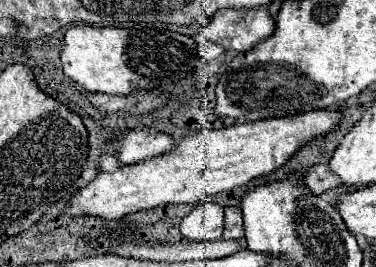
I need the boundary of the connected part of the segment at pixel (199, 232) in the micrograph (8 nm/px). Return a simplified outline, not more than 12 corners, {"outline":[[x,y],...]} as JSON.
{"outline":[[200,202],[180,224],[188,240],[220,240],[222,206]]}

